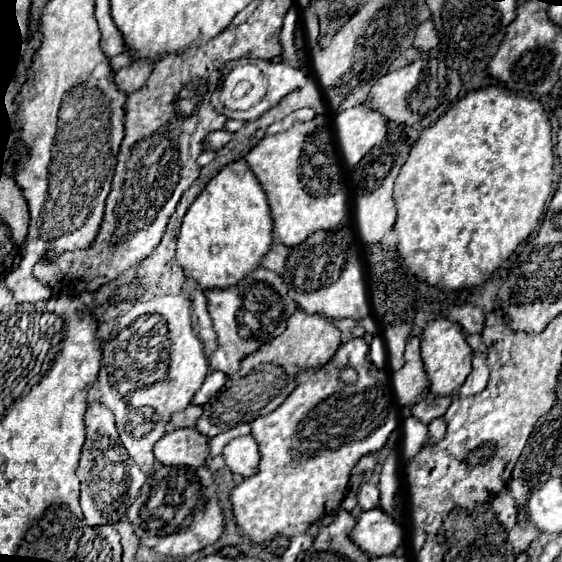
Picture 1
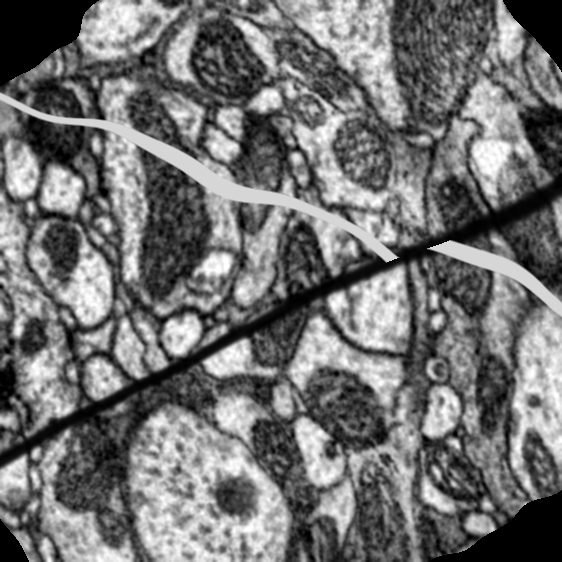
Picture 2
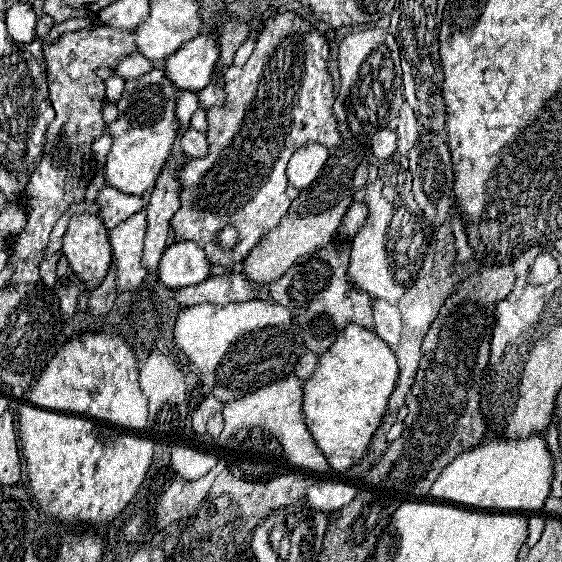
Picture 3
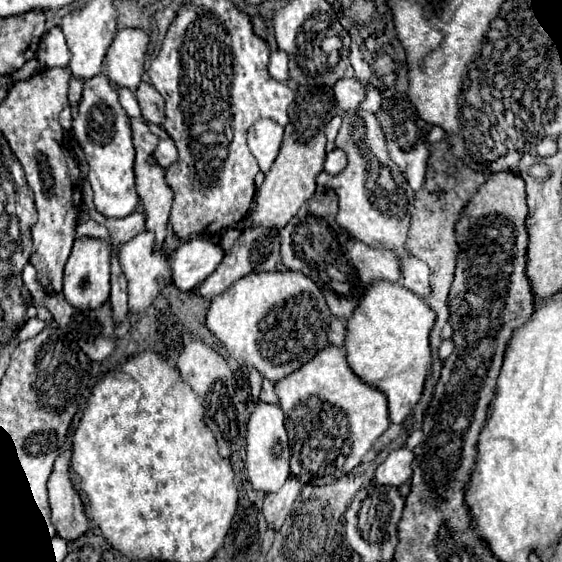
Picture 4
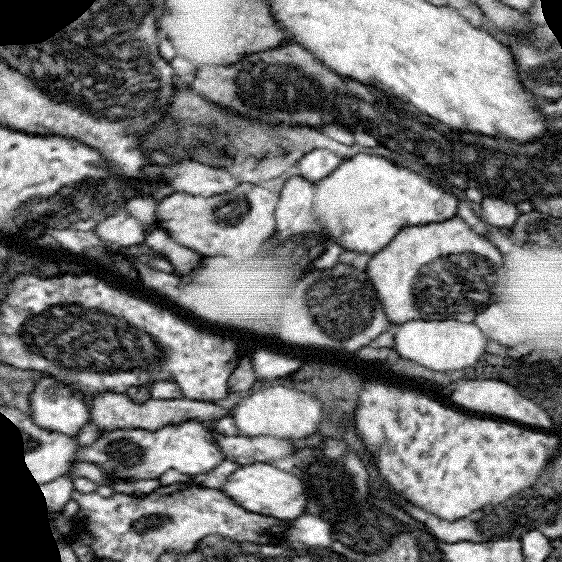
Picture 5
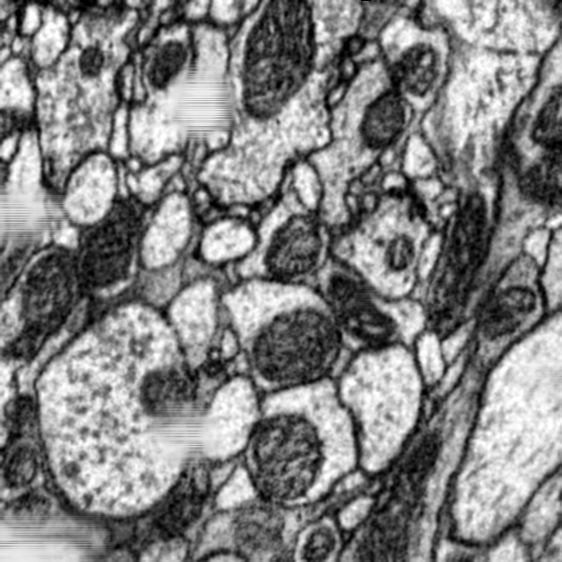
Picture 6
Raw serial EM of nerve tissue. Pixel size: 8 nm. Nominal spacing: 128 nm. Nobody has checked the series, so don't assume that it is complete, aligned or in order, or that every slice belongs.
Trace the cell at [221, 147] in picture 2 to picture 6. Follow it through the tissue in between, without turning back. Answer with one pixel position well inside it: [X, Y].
[305, 182]

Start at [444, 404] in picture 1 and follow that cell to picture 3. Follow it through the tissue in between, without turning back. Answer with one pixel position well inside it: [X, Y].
[116, 206]

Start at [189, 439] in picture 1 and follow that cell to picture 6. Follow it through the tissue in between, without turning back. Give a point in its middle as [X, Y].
[420, 163]

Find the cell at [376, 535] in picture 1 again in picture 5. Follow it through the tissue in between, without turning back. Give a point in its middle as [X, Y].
[54, 404]

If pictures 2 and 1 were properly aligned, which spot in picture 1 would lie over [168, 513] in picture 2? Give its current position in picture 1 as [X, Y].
[501, 209]

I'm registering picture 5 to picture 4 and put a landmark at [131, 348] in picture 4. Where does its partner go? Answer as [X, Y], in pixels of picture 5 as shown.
[358, 440]

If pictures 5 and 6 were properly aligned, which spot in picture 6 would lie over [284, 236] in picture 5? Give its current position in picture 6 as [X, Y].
[371, 291]

